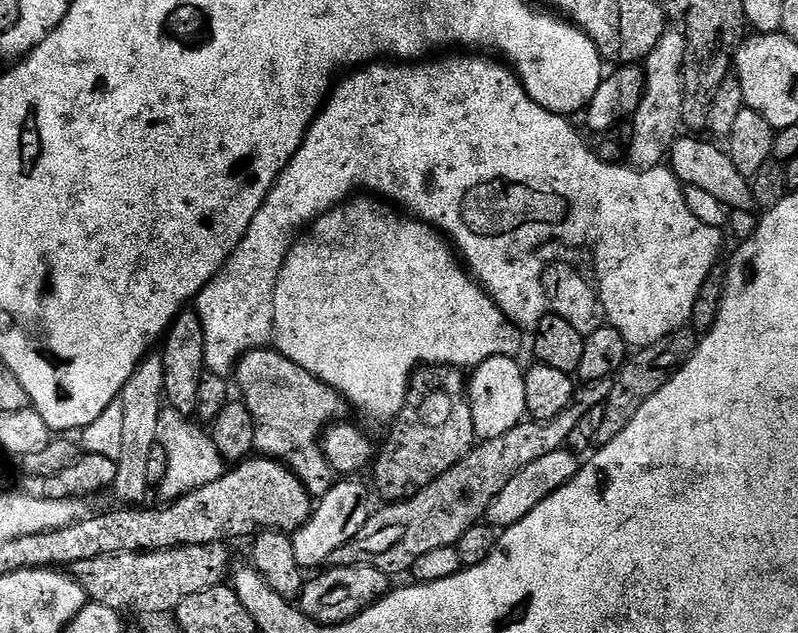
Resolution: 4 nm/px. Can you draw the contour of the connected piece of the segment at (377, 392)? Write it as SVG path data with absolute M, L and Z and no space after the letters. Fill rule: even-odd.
M360 198L349 199L317 218L293 244L282 266L282 274L278 278L276 287L276 297L272 303L272 309L276 312L274 340L283 356L289 356L291 360L298 362L298 366L310 370L320 380L324 380L337 391L343 392L349 399L354 398L361 404L366 415L373 416L376 420L392 420L404 408L404 399L408 396L408 379L419 364L453 364L456 368L475 369L476 365L490 358L515 353L517 351L515 348L520 344L521 329L513 323L495 299L473 279L469 269L458 259L453 245L451 243L448 245L443 240L445 237L433 225L397 210L391 203L381 202L376 198L356 199Z

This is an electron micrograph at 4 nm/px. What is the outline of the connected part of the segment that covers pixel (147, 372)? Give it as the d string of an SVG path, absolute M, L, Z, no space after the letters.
M149 354L136 367L130 382L124 387L122 399L126 406L126 434L123 435L122 454L118 457L118 478L114 492L121 496L124 502L140 502L148 492L150 478L151 451L157 444L158 424L166 407L164 387L166 386L166 370L164 358L160 354Z

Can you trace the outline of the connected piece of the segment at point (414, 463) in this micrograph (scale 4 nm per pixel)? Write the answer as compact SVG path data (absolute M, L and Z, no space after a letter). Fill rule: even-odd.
M436 392L424 404L424 420L416 420L413 424L404 424L393 430L392 448L385 452L383 449L374 460L376 480L380 483L385 501L411 500L472 451L478 440L478 429L468 418L448 420L455 412L455 402L446 393Z

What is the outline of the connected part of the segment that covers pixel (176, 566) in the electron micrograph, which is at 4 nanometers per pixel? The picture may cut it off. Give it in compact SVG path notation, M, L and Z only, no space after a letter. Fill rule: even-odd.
M186 544L180 548L160 548L157 552L119 552L118 554L102 554L93 560L83 560L74 565L74 575L88 590L89 597L95 603L105 604L117 610L137 608L140 612L175 613L176 607L190 598L190 594L198 594L202 590L210 590L215 584L225 583L224 575L228 572L228 563L232 556L228 553L229 545L219 544Z

